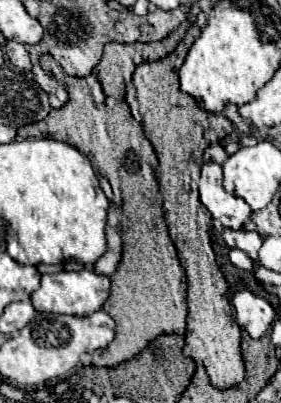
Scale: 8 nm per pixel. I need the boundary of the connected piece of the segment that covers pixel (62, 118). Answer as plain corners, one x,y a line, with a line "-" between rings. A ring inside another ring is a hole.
183,21
169,37
161,39
161,41
155,41
155,43
107,43
103,50
101,61
95,66
91,74
86,77
72,77
65,75
61,65
51,57
51,55
41,55
41,67
51,73
59,83
63,83
65,91
69,93
69,101
57,109
57,111
51,111
47,115
45,121
39,121
39,123
33,123
25,129
19,131
19,135
23,137
51,137
51,139
57,139
57,141
65,141
69,145
75,145
79,151
83,151
85,155
91,157
91,164
93,165
93,157
99,159
97,163
107,163
107,159
115,159
115,165
119,165
119,175
121,175
121,189
120,185
115,185
113,181
109,181
112,191
117,199
121,199
121,193
123,193
123,213
125,213
125,221
123,221
123,233
121,233
121,239
123,239
123,259
117,267
117,271
111,275
111,295
109,299
105,301
103,309
115,319
117,323
117,335
115,339
111,341
111,345
105,347
105,353
103,353
103,361
93,361
95,367
115,367
123,361
129,361
133,359
139,351
143,351
147,347
149,341
153,341
155,337
163,335
163,333
179,333
183,335
185,333
185,319
187,319
187,281
185,281
185,271
181,269
181,263
177,259
177,251
175,251
175,245
173,241
169,239
169,233
167,233
167,225
165,225
165,217
163,217
163,201
159,199
159,185
157,185
157,179
155,179
155,173
153,173
153,167
149,163
149,155
153,153
151,145
145,143
145,135
143,135
143,129
141,125
133,118
129,105
125,99
125,93
117,93
117,95
107,95
105,93
105,87
103,83
99,81
97,77
97,71
103,69
103,65
115,65
119,67
119,79
123,81
125,85
124,76
127,72
134,72
137,63
134,59
143,59
145,61
159,61
163,57
167,57
175,47
177,43
183,39
185,31
189,29
189,21

